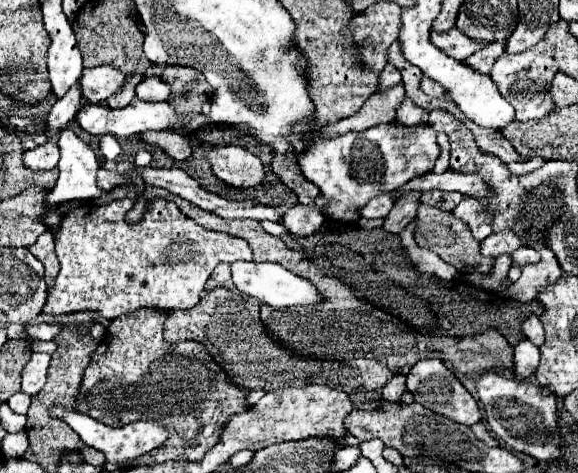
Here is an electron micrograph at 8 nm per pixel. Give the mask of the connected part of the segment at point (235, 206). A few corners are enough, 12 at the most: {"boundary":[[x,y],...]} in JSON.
{"boundary":[[141,167],[145,183],[231,219],[281,223],[273,207],[227,201],[183,169]]}

